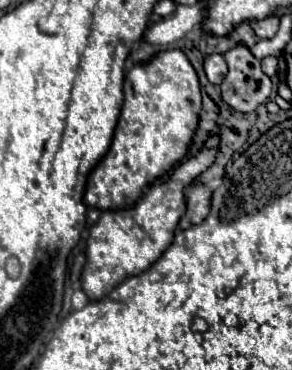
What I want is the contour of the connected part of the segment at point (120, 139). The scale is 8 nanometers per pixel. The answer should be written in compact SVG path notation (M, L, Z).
M180 49L160 51L150 61L136 63L126 75L124 105L110 151L90 171L84 201L100 209L130 207L144 185L162 177L186 155L202 109L200 95L198 75Z

